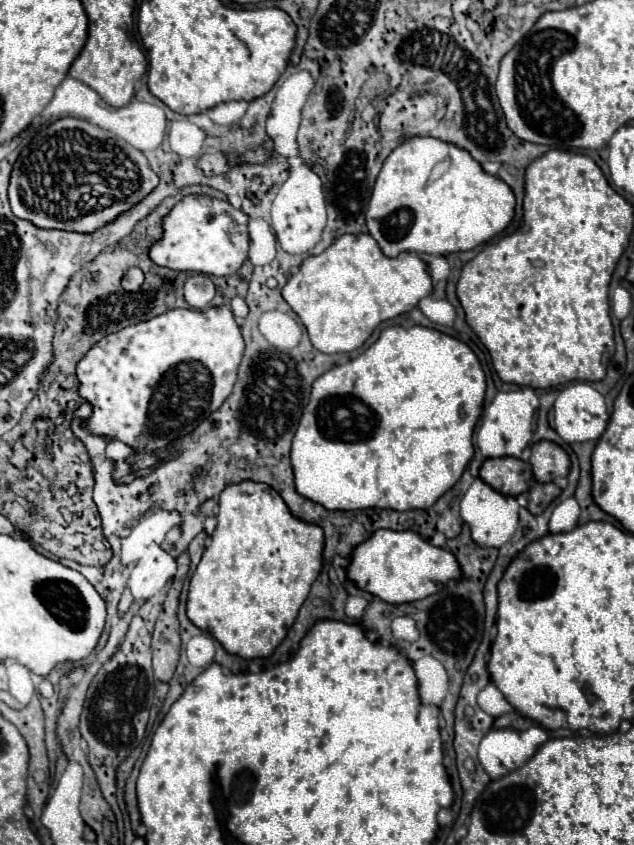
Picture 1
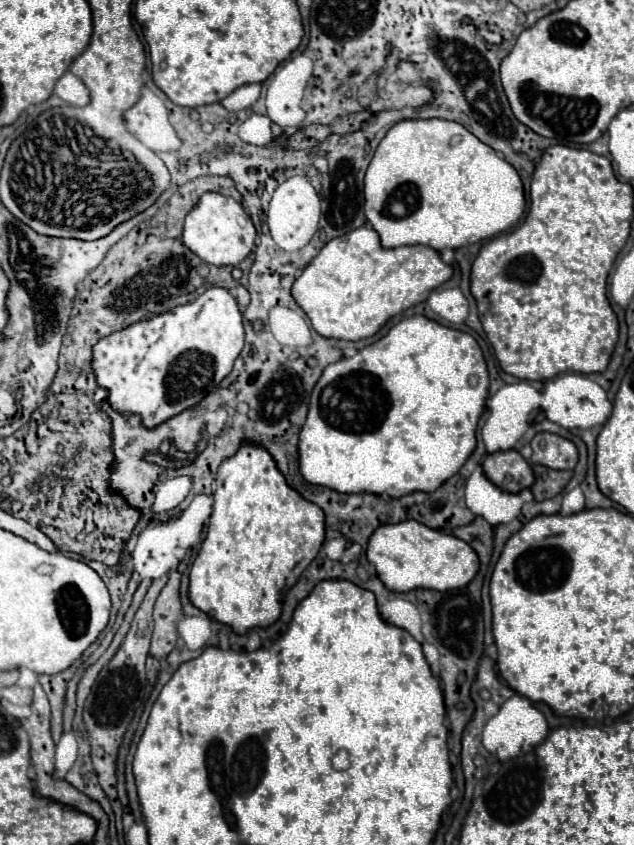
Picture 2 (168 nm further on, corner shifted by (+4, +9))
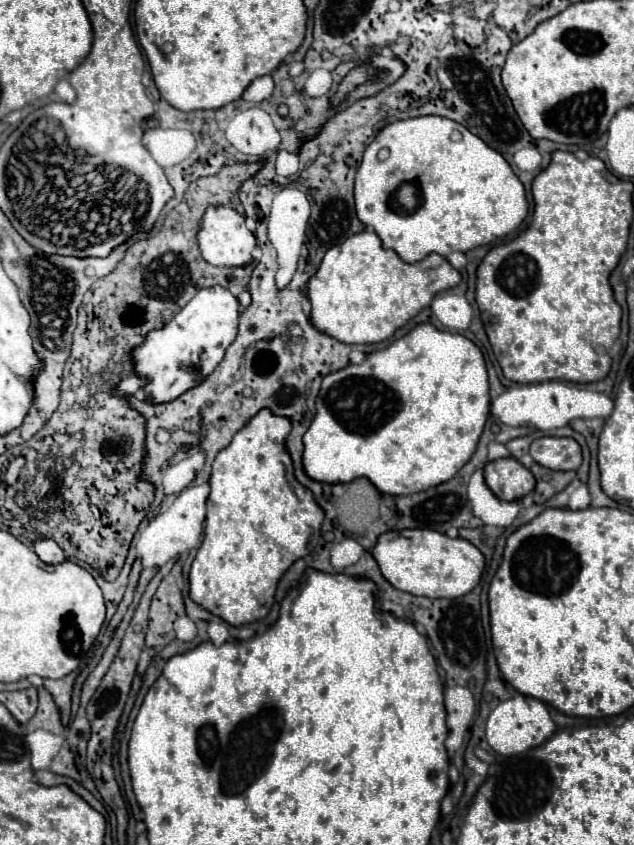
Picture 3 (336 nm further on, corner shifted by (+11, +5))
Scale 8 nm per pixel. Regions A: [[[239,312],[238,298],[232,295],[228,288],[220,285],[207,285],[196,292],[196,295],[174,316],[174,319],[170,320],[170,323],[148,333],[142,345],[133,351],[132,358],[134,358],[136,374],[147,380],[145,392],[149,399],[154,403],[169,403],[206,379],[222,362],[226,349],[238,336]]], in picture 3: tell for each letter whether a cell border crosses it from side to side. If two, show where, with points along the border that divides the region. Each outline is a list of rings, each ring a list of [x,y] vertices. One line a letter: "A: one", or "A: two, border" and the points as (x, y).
A: one

